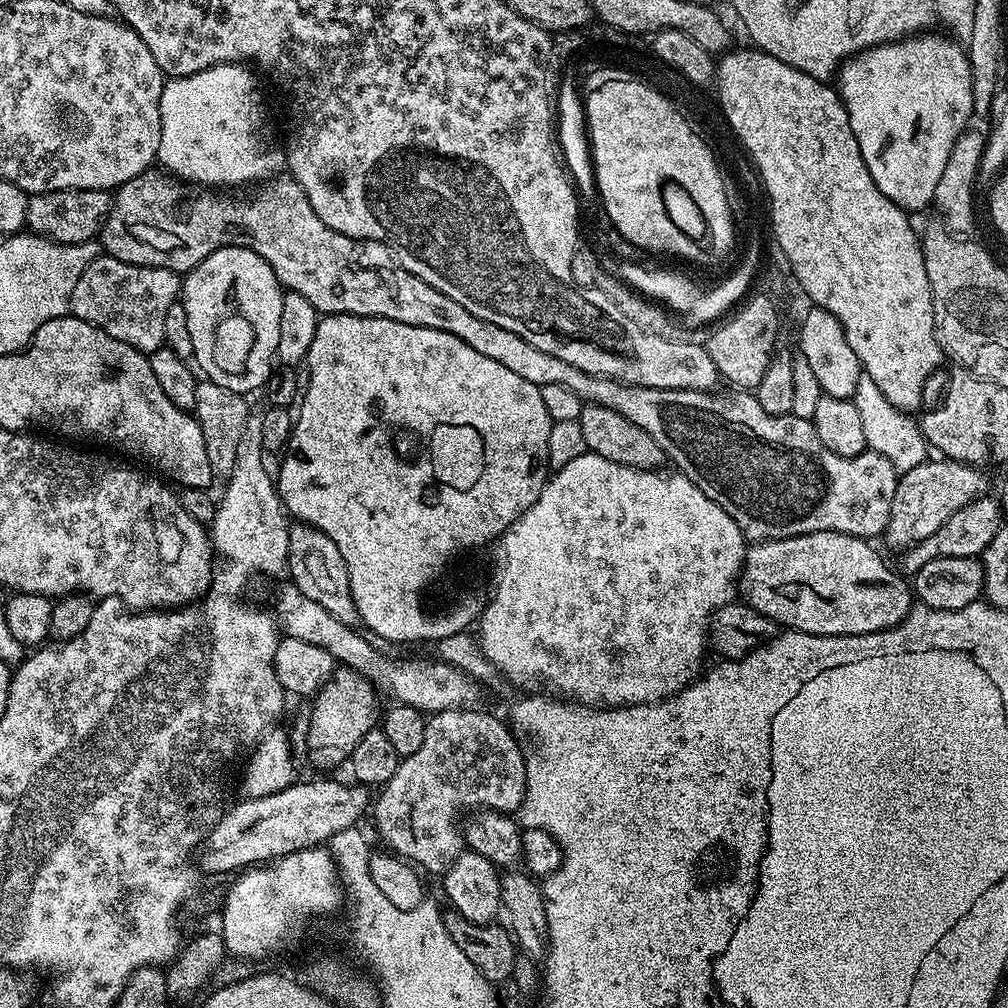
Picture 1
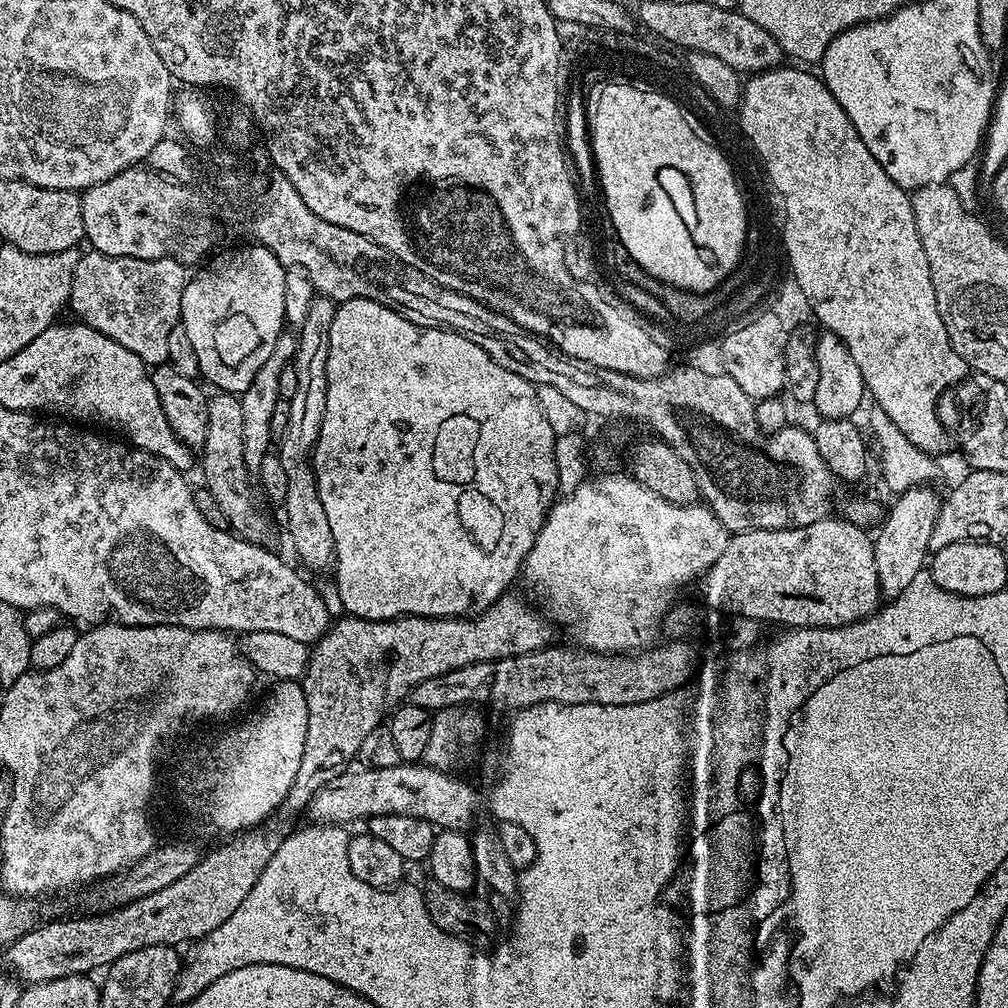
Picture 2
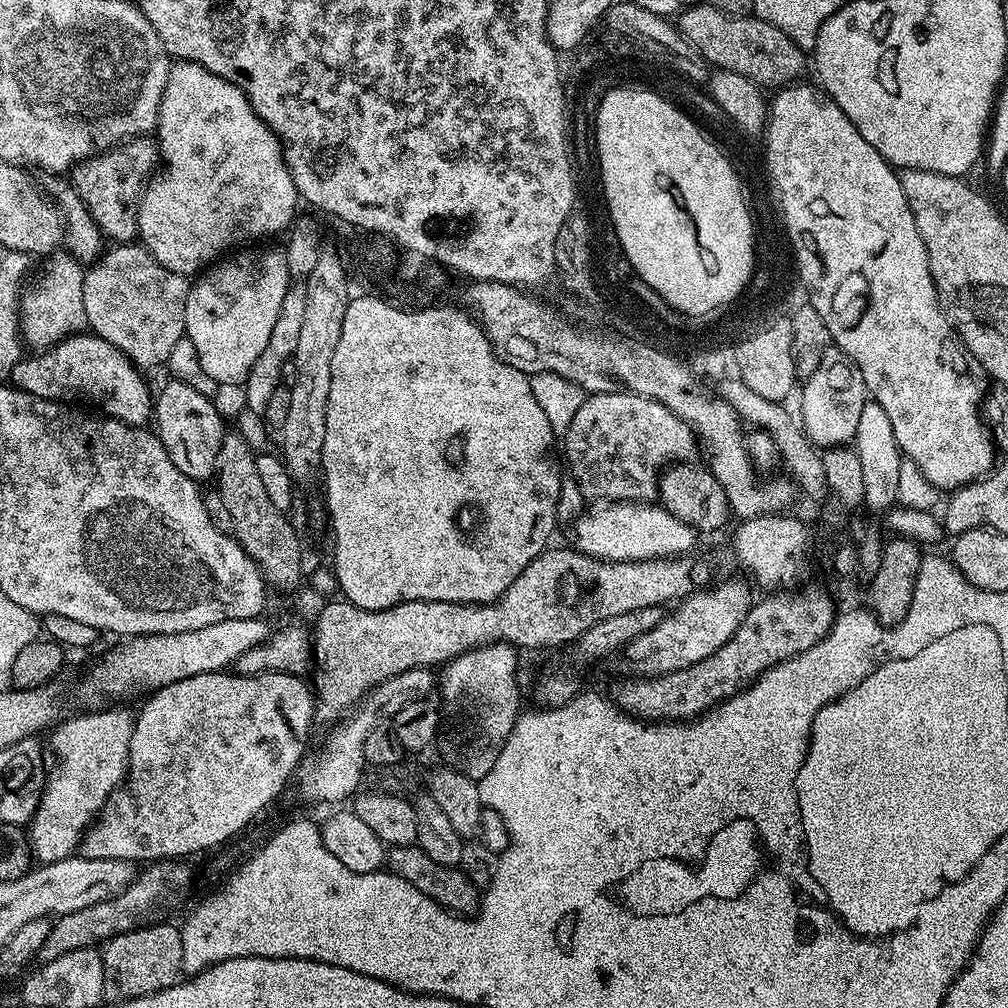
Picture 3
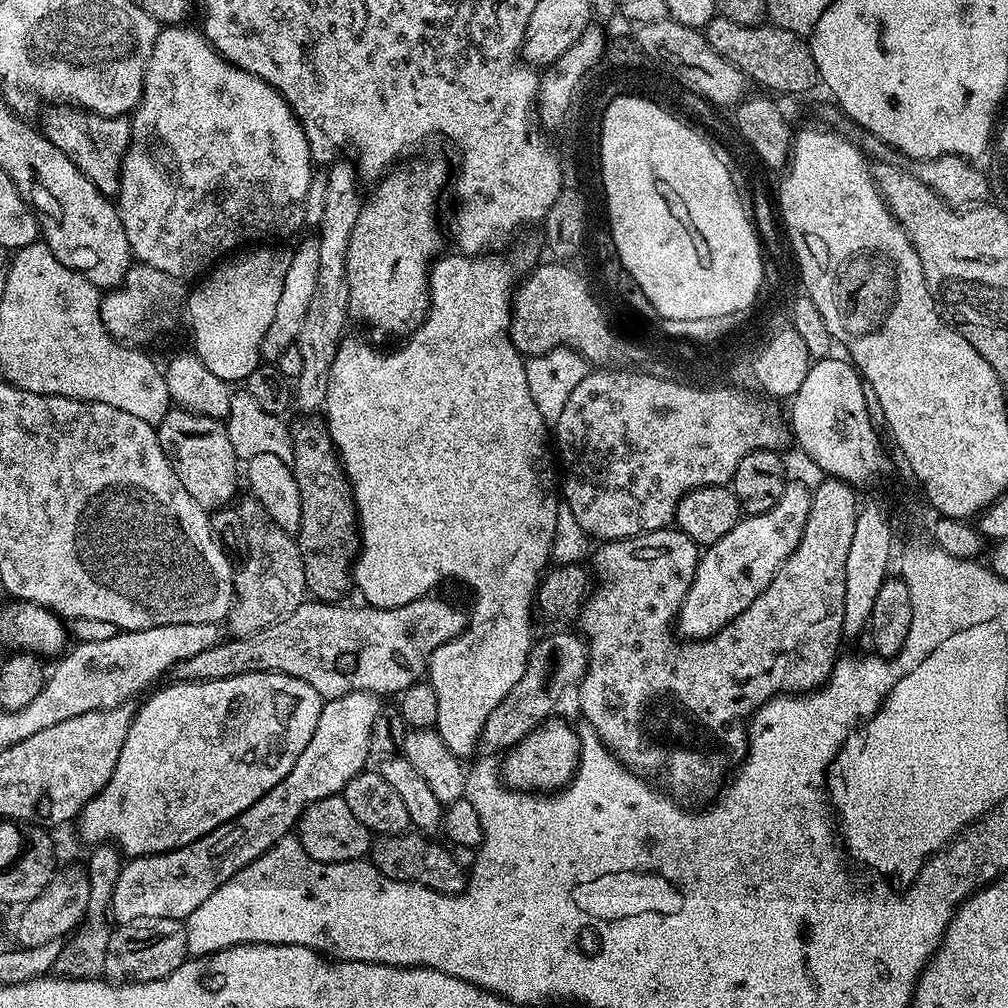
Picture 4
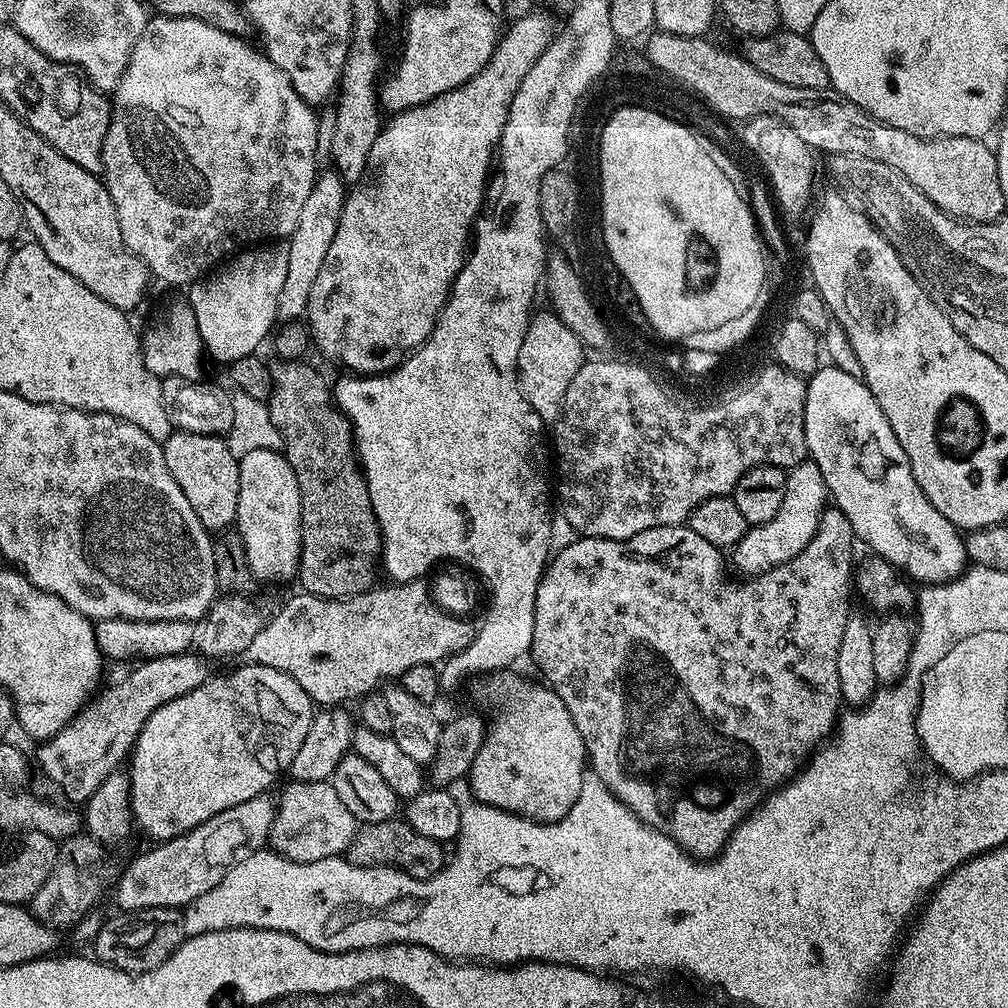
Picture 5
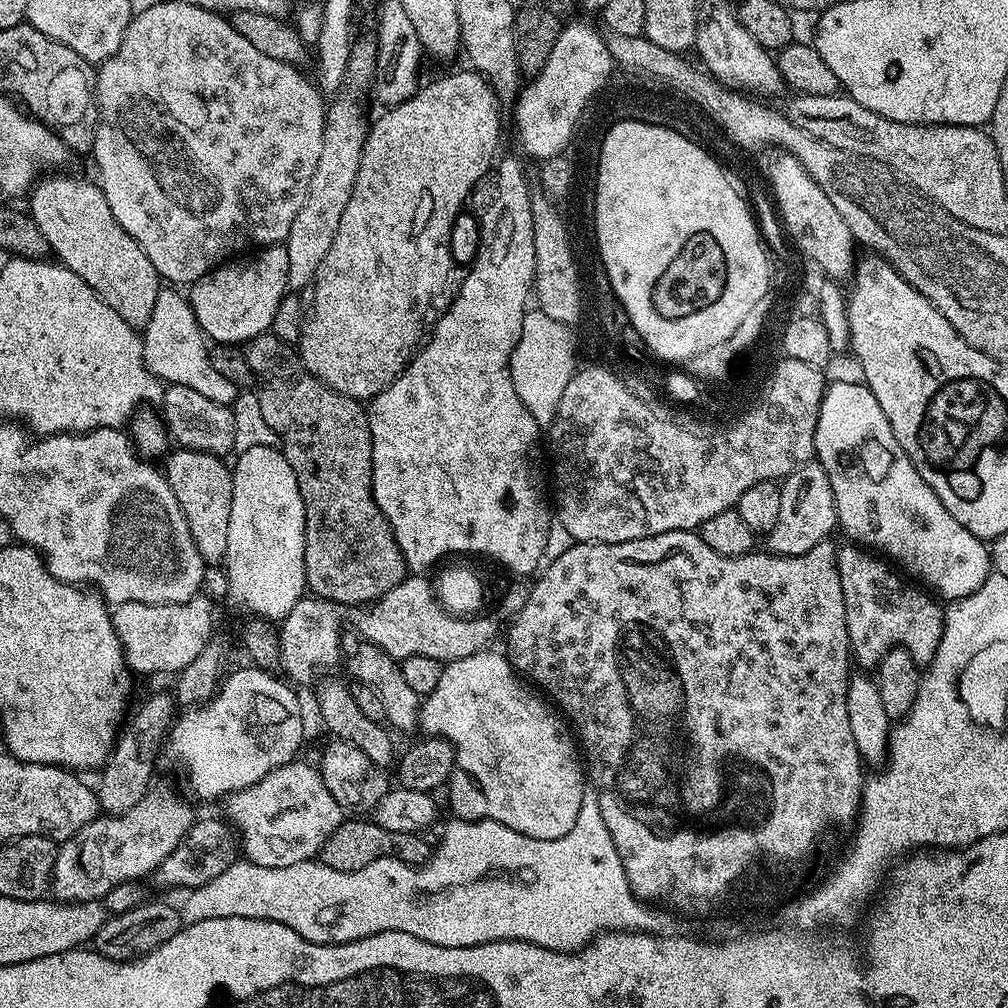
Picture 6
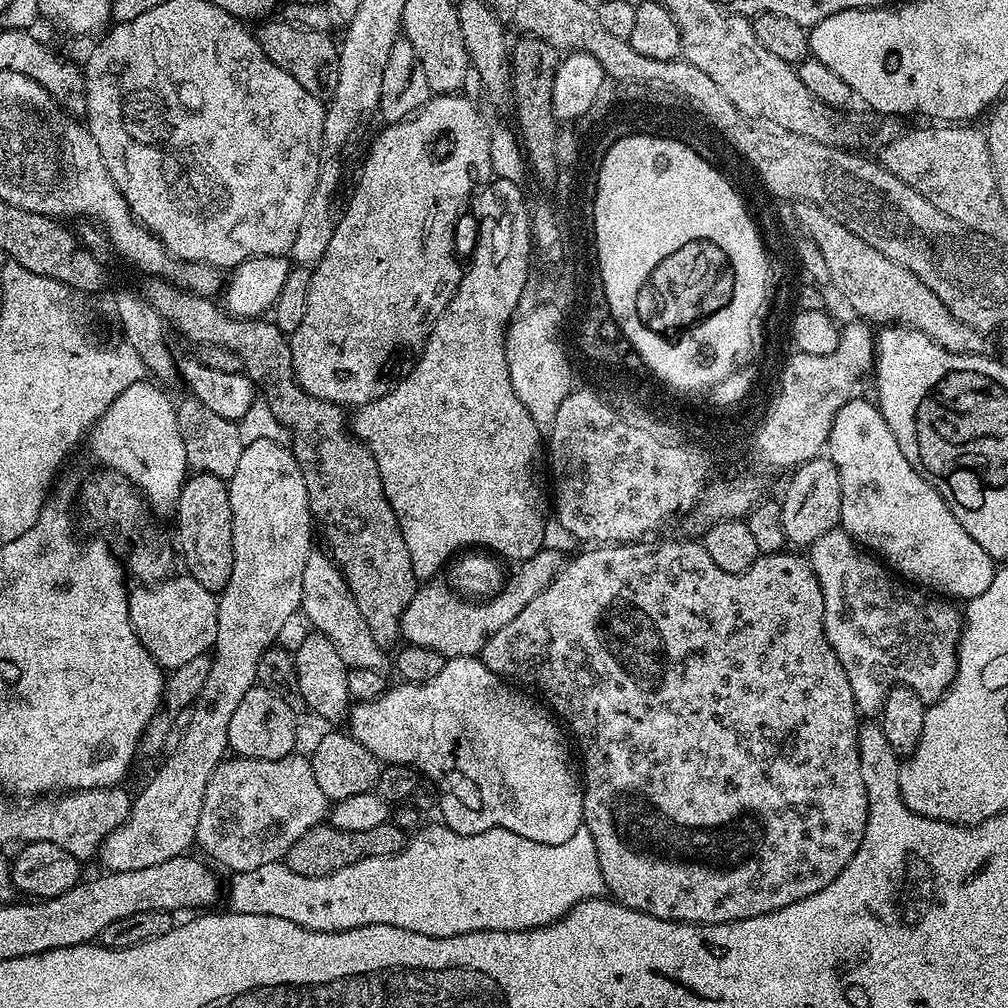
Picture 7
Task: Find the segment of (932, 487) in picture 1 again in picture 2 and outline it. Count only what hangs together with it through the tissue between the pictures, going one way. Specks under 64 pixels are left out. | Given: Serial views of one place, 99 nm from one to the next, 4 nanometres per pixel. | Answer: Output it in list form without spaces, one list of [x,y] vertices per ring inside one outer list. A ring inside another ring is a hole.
[[[917,486],[899,493],[896,500],[887,509],[884,519],[874,532],[874,566],[878,570],[880,595],[895,598],[914,582],[914,577],[925,571],[926,561],[930,556],[930,534],[938,518],[941,497],[936,496],[932,486]]]

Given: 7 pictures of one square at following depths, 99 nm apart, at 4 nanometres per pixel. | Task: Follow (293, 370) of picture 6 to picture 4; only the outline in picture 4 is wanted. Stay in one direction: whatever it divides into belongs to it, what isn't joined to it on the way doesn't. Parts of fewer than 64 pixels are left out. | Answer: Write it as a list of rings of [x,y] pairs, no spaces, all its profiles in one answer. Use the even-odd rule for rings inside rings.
[[[300,418],[291,421],[290,429],[293,444],[292,473],[298,482],[300,501],[302,502],[302,518],[298,543],[302,566],[306,570],[306,586],[315,599],[325,602],[336,602],[341,599],[347,588],[353,587],[352,569],[357,552],[360,550],[360,529],[356,518],[356,503],[352,497],[352,488],[348,485],[348,475],[340,462],[334,442],[328,433],[328,425],[320,418]]]

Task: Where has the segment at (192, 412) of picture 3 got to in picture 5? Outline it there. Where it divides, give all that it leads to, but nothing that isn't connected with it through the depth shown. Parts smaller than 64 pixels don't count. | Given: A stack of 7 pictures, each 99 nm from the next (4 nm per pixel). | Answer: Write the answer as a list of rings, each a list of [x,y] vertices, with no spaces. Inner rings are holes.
[[[173,431],[163,441],[166,466],[174,474],[174,482],[182,486],[194,514],[202,522],[209,534],[219,534],[231,529],[238,514],[238,470],[240,461],[230,452],[230,446],[224,436],[194,434],[193,432]]]

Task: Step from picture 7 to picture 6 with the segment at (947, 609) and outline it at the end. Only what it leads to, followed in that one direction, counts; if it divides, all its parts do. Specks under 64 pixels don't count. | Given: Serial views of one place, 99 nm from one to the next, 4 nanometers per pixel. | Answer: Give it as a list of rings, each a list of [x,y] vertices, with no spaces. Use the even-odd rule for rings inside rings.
[[[860,546],[848,547],[852,548],[841,547],[837,551],[836,569],[842,582],[842,602],[846,604],[851,659],[864,667],[861,669],[872,670],[895,646],[906,649],[917,666],[928,665],[938,650],[938,642],[942,642],[945,609],[927,591],[911,583],[903,584],[901,573],[889,567],[879,555]]]

